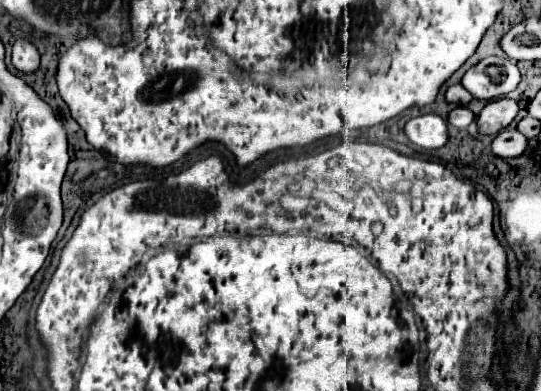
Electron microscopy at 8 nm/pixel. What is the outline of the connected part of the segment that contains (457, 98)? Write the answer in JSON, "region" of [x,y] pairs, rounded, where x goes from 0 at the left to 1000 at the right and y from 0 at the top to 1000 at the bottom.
{"region":[[[835,217],[824,233],[824,258],[839,269],[861,269],[872,253],[872,243],[854,223],[854,217]]]}

